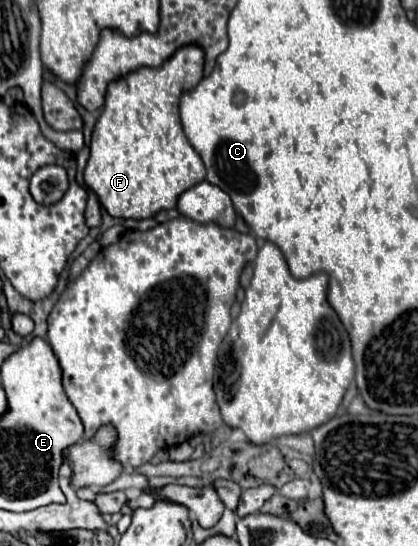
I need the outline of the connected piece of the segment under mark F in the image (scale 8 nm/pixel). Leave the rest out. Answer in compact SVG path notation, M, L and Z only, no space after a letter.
M197 45L181 47L171 59L161 67L149 69L141 67L113 83L109 83L103 113L93 129L91 155L83 171L85 185L99 197L99 203L107 209L111 217L119 219L149 219L159 211L175 209L181 193L205 179L205 165L197 151L187 141L181 119L179 119L179 99L181 93L195 89L203 77L203 51Z

